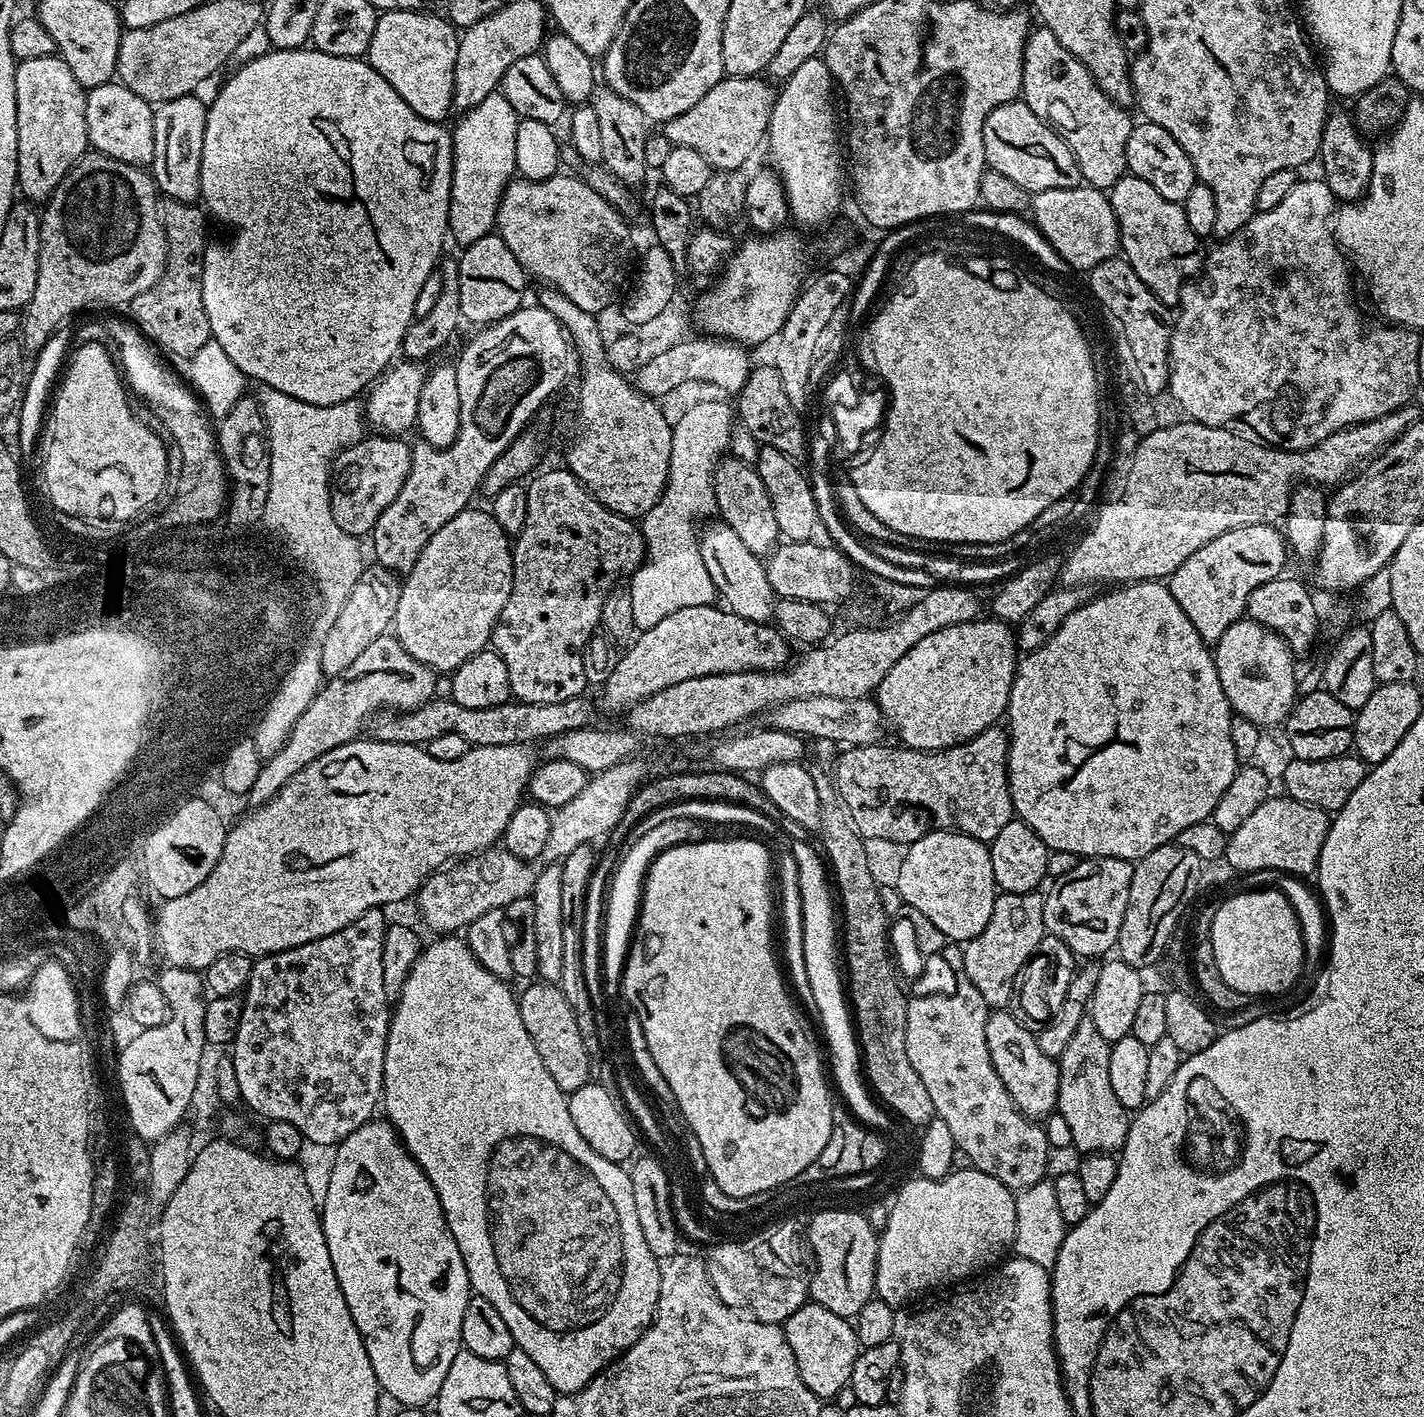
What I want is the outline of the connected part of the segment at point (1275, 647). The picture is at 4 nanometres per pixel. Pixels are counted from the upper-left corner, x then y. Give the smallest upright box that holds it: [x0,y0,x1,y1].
[1214,618,1298,730]

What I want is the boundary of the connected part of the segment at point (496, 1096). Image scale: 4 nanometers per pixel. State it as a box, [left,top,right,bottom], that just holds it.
[382,935,662,1394]

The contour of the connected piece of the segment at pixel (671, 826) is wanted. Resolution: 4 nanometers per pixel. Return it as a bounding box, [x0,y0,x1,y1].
[608,818,710,960]

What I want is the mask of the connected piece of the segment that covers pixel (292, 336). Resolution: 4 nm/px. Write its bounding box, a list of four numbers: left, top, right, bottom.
[200,46,452,406]

